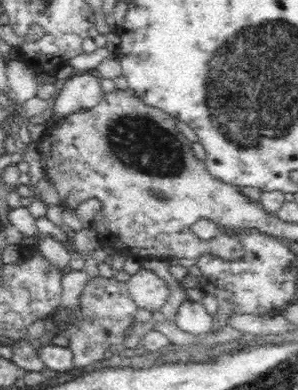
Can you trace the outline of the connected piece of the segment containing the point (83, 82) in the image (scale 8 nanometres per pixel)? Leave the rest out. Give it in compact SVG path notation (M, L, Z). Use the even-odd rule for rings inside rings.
M87 73L75 74L60 82L60 86L61 90L51 102L48 112L54 115L54 120L59 120L77 110L97 106L105 94L101 88L101 79Z

